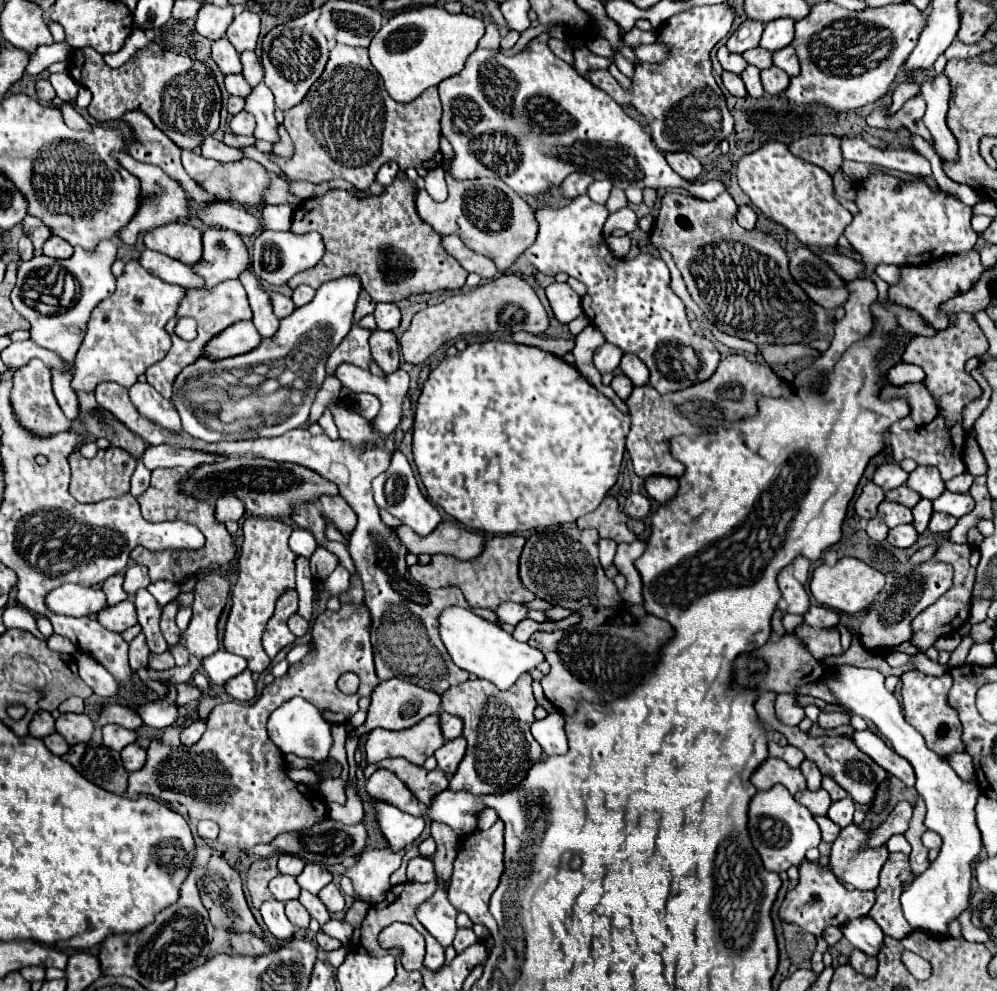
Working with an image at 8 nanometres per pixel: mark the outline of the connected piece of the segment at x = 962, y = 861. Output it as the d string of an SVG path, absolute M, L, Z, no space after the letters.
M839 666L835 672L827 674L823 682L841 700L841 706L849 708L861 718L867 716L869 720L873 720L881 734L895 748L895 752L909 760L909 764L915 768L915 788L927 804L925 826L943 838L943 846L935 862L931 862L931 866L923 874L919 874L915 882L903 892L901 906L913 930L925 930L933 936L947 938L949 922L957 920L959 914L969 908L971 864L981 852L981 832L975 824L975 804L979 798L979 786L975 782L961 780L945 758L937 756L925 746L923 736L911 724L907 724L897 694L885 688L885 676L879 670Z

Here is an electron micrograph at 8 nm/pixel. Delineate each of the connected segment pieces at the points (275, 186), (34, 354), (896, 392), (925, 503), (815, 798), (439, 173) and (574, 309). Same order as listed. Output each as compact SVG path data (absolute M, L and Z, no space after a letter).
M271 176L271 184L269 184L269 190L265 192L265 204L281 204L281 202L289 202L289 204L299 204L301 200L295 198L289 190L287 190L287 184L289 180L285 182L281 176Z
M25 340L25 342L11 342L11 346L8 346L1 352L1 356L5 358L5 364L11 364L11 368L20 368L29 364L29 360L33 358L39 358L43 360L49 368L59 368L61 366L61 360L57 360L57 356L37 344L33 344L33 340Z
M886 384L881 390L883 400L890 400L895 396L907 396L911 404L911 418L915 420L917 426L929 424L939 412L935 398L931 396L925 384L905 384L903 386Z
M923 498L923 500L913 508L913 516L915 516L913 526L917 528L919 534L923 534L923 532L927 530L927 524L929 524L929 520L931 520L931 514L933 514L931 500L925 500L925 498Z
M801 790L795 794L795 800L803 806L809 808L809 812L813 816L817 814L827 814L829 806L831 806L831 798L829 798L829 792L827 790L817 790L817 792L811 792L811 790Z
M433 168L427 172L427 192L433 200L447 198L447 184L443 178L443 168Z
M553 282L553 284L549 284L545 288L545 294L547 294L547 300L551 304L553 316L561 324L569 324L571 320L575 320L577 316L583 314L581 298L579 298L579 294L569 284Z

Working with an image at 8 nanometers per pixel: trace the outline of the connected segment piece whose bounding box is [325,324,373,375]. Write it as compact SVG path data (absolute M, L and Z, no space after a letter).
M353 324L351 332L331 352L331 356L329 356L327 364L325 364L327 373L334 375L337 366L343 364L343 362L359 366L359 368L369 368L369 362L373 360L371 352L369 352L369 336L371 336L369 330Z

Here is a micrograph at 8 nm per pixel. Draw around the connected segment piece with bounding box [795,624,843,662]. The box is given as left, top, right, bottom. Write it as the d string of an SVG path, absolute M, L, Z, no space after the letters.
M801 624L795 628L797 636L809 644L809 652L813 654L815 660L823 662L827 656L841 656L841 642L839 642L839 630L837 628L829 628L829 630L813 630L807 624Z

